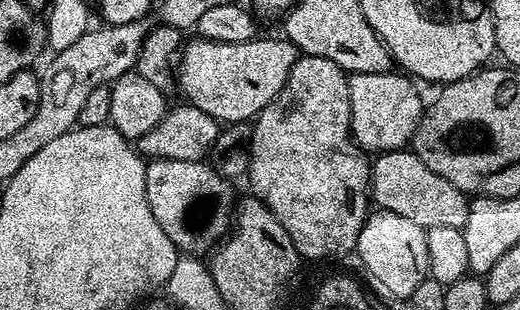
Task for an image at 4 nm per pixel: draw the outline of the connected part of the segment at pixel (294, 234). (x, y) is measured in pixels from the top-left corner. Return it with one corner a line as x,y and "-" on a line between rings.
299,56
297,63
294,64
288,75
288,83
284,83
280,95
276,95
276,99
272,99
272,103
268,103
268,107
264,107
261,113
253,118
250,130
250,171
248,174
248,182
250,181
251,187
254,188
251,189
253,196
264,202
272,211
272,215
276,215
276,219
280,219
280,227
284,227
284,231
288,231
299,258
311,257
312,260
318,261
321,257
338,257
341,253
348,252
349,249
351,252
357,246
358,236
366,225
368,216
366,201
368,205
371,168
372,165
367,154
358,148
358,144
350,132
350,82
348,74
339,65
332,63
332,59

